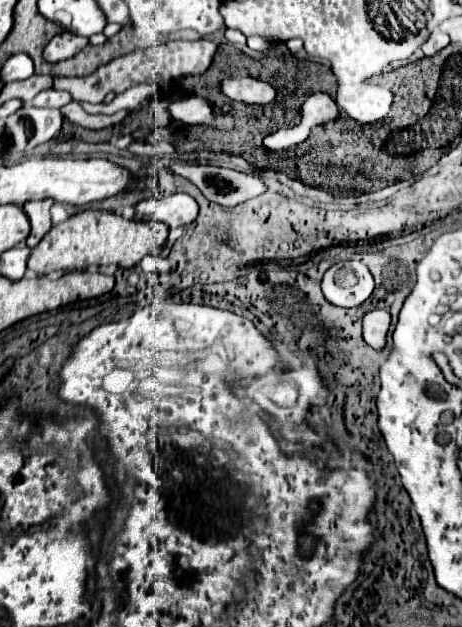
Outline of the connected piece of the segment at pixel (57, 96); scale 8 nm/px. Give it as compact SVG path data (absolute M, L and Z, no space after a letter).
M50 87L50 89L44 89L42 93L38 93L36 99L32 101L32 105L36 105L36 107L58 107L60 109L70 101L72 101L72 97L68 97L66 91L58 91L58 89Z

